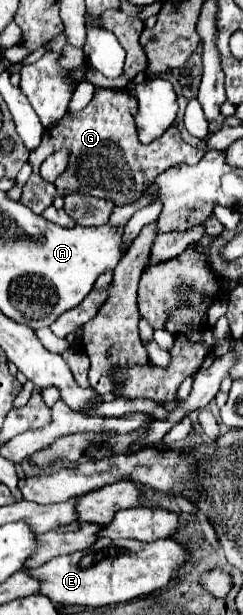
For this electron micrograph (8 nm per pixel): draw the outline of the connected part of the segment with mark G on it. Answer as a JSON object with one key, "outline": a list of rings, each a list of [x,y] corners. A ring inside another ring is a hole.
{"outline":[[[98,88],[94,92],[92,102],[84,110],[68,112],[62,122],[56,122],[54,126],[46,128],[40,146],[30,154],[32,176],[24,184],[20,200],[34,214],[42,214],[56,196],[66,196],[70,192],[98,196],[114,202],[114,206],[134,204],[148,190],[150,182],[154,182],[156,176],[168,170],[170,166],[178,162],[198,164],[202,160],[204,152],[196,152],[194,146],[186,144],[176,126],[170,126],[168,132],[164,132],[152,144],[142,144],[134,126],[136,108],[136,100],[126,90]],[[62,146],[70,148],[72,152],[70,164],[54,184],[48,184],[40,178],[40,164]]]}

